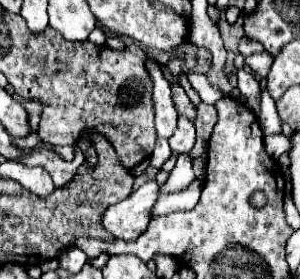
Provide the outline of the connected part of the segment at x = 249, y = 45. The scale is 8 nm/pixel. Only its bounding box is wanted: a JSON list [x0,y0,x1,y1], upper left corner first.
[240,37,264,57]

